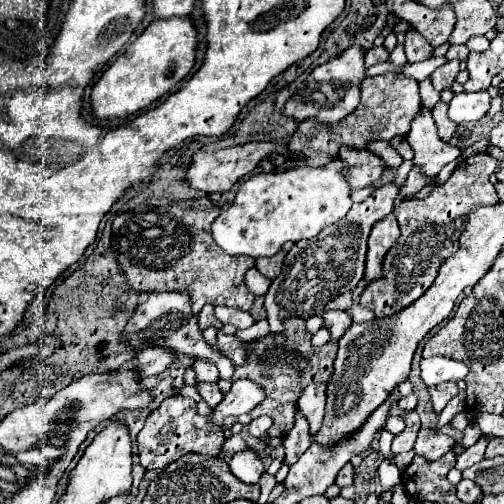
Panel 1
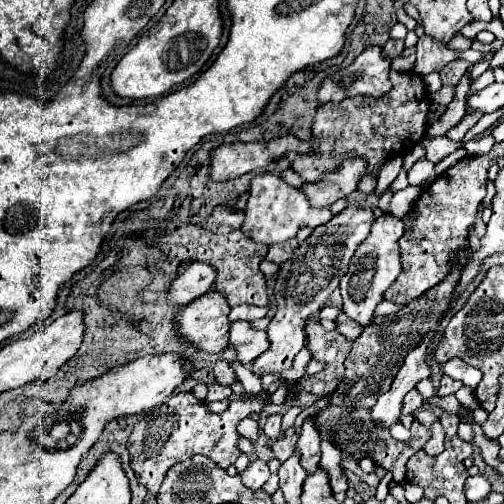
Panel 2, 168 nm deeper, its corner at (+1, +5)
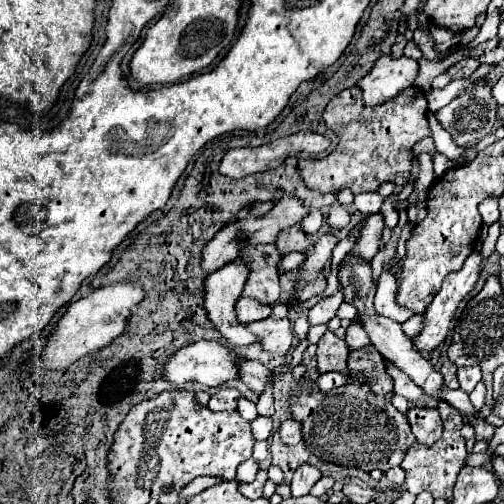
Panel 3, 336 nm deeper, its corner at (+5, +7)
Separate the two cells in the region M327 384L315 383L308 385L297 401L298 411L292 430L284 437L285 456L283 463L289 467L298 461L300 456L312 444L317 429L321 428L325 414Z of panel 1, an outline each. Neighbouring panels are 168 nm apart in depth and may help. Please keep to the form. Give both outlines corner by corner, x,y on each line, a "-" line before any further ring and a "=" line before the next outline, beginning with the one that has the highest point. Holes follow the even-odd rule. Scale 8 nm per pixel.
315,383
308,385
297,401
298,410
308,422
309,435
314,437
321,428
325,414
327,384
=
299,410
296,413
295,424
292,430
284,437
283,448
285,449
285,456
283,463
288,464
289,467
298,461
300,456
308,450
312,444
313,437
309,435
309,427
307,420
304,419
303,413

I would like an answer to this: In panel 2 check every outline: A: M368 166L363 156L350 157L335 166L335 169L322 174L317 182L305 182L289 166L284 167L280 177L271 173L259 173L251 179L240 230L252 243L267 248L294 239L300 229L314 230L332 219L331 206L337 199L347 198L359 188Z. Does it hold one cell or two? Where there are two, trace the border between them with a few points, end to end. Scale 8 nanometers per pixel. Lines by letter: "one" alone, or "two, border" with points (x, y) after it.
A: two, border (280, 177), (288, 183), (296, 185), (315, 206), (330, 206)

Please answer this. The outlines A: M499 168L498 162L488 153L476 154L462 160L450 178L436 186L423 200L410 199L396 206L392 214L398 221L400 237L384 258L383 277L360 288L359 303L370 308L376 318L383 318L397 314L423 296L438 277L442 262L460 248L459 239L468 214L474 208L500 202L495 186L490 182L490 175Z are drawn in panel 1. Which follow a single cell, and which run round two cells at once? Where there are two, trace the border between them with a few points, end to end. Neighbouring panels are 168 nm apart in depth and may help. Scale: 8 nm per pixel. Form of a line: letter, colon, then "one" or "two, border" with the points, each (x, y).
A: one

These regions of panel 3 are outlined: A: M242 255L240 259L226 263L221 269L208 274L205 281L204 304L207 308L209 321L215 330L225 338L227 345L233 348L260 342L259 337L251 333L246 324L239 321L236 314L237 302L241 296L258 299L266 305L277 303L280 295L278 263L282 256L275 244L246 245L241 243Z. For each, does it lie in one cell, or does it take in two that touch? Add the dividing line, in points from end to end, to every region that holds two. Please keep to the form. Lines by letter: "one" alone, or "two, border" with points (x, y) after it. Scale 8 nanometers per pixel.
A: two, border (239, 259), (246, 263), (249, 271), (244, 282), (242, 295)

